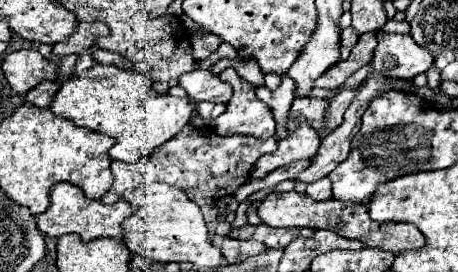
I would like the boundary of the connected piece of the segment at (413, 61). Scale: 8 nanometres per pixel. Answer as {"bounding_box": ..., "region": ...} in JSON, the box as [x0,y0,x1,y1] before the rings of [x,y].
{"bounding_box":[373,33,433,79],"region":[[[379,33],[377,49],[373,57],[373,71],[391,79],[413,79],[419,73],[429,71],[433,65],[431,53],[419,47],[411,35]]]}

